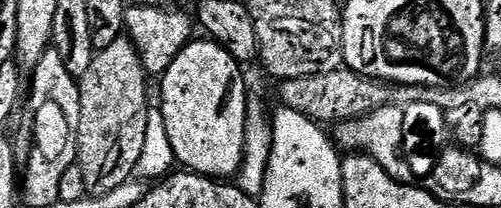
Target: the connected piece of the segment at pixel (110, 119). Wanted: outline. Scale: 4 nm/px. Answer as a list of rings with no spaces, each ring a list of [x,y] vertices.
[[[118,34],[106,48],[100,49],[91,66],[87,66],[87,74],[79,77],[75,163],[82,168],[86,185],[116,181],[122,174],[132,173],[139,162],[151,107],[148,82],[141,55],[125,34]]]

